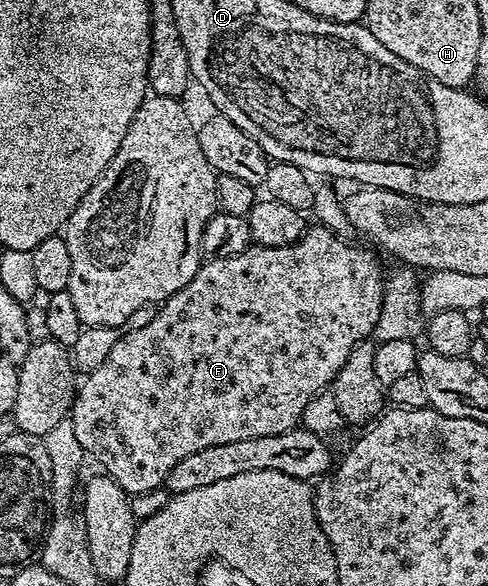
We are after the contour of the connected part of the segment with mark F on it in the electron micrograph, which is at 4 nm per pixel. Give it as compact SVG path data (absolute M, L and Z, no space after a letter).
M311 225L304 230L301 238L289 245L252 245L233 257L208 258L197 269L193 281L189 281L185 289L169 296L148 323L127 329L132 331L124 330L124 335L108 349L107 356L92 369L91 376L84 383L82 380L78 384L75 402L71 404L69 412L73 421L73 433L77 433L78 450L88 451L103 466L100 468L115 479L117 485L121 485L121 489L130 497L160 490L166 484L169 469L173 469L177 461L185 461L185 457L197 453L197 449L209 449L213 445L225 445L229 441L246 441L249 437L273 437L277 433L294 431L300 426L305 405L309 405L315 395L330 388L341 365L345 365L349 358L349 353L353 353L360 341L371 339L375 334L383 305L385 271L379 268L380 256L374 250L371 251L354 247L351 241L342 235L334 235L329 229Z

